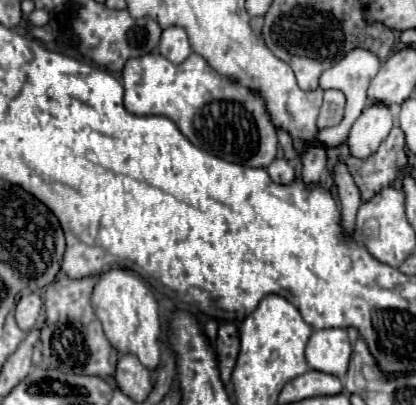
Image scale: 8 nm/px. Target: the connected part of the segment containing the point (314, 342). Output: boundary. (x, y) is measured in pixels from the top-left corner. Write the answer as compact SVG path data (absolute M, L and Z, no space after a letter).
M346 328L314 330L306 344L306 360L310 368L344 378L350 362L352 346Z

